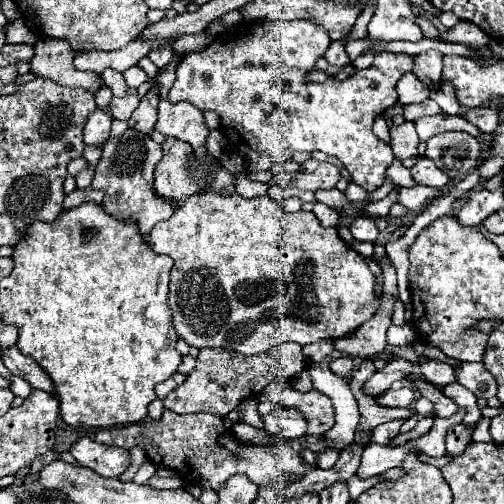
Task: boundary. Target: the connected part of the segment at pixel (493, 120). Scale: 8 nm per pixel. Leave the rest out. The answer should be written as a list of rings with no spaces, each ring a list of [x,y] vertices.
[[[478,107],[478,109],[468,109],[462,113],[462,117],[472,123],[474,127],[478,127],[484,135],[490,135],[496,125],[498,125],[498,111],[492,107]]]

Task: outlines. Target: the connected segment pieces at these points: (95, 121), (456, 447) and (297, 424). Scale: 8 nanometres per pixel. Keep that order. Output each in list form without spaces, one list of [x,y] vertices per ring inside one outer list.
[[[96,107],[92,111],[92,115],[88,117],[88,121],[86,121],[84,143],[86,145],[102,145],[108,139],[112,121],[114,121],[114,117],[112,117],[110,111],[104,111],[104,109]]]
[[[456,425],[448,429],[446,435],[446,451],[448,455],[462,455],[470,443],[470,431],[466,425]]]
[[[276,407],[272,413],[262,417],[264,431],[270,435],[286,437],[286,439],[300,439],[306,435],[306,419],[300,411],[290,407]]]

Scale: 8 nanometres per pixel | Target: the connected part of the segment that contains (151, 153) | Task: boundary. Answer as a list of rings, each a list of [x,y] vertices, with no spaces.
[[[128,129],[122,137],[110,139],[104,143],[102,159],[96,167],[96,175],[92,181],[94,189],[102,189],[106,193],[102,205],[106,213],[120,221],[138,223],[144,237],[152,231],[152,227],[160,221],[166,221],[174,213],[174,205],[156,197],[154,193],[154,167],[162,159],[162,147],[154,143],[148,135]]]

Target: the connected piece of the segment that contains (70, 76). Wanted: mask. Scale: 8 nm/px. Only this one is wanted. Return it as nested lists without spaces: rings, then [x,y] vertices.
[[[42,37],[34,45],[34,57],[30,61],[30,73],[38,77],[54,79],[64,87],[82,87],[92,93],[98,91],[98,73],[84,73],[72,65],[72,49],[66,41]]]

